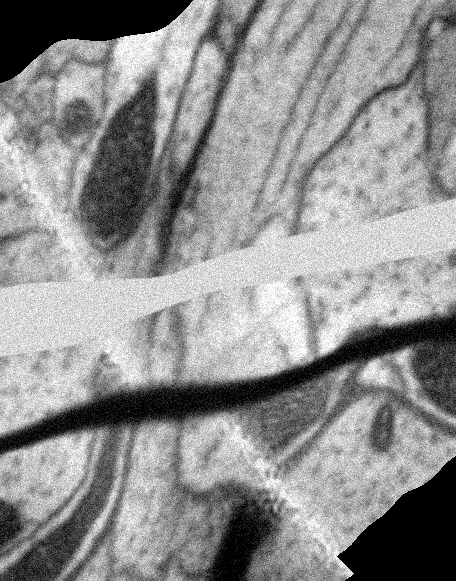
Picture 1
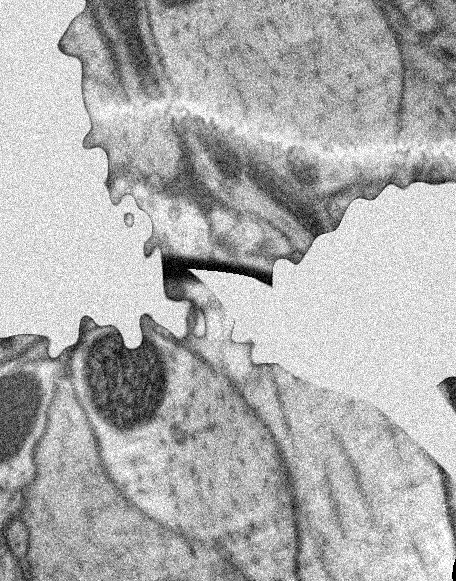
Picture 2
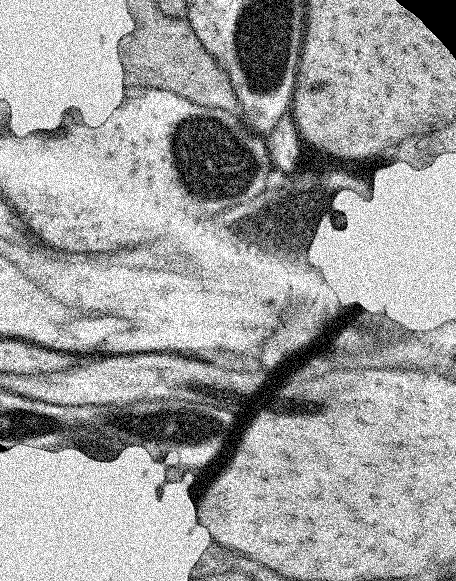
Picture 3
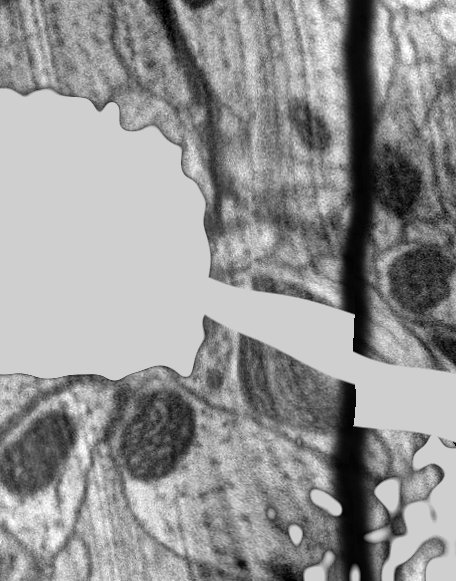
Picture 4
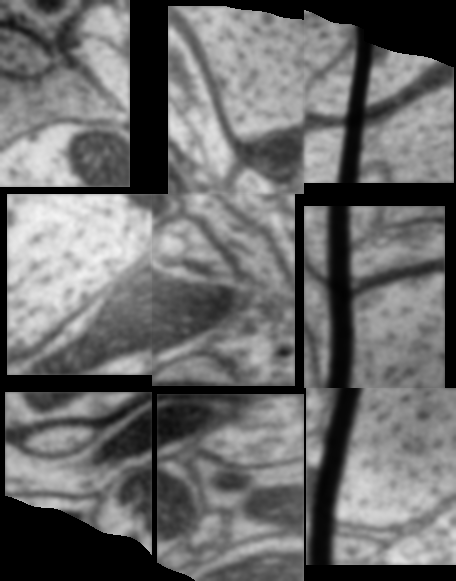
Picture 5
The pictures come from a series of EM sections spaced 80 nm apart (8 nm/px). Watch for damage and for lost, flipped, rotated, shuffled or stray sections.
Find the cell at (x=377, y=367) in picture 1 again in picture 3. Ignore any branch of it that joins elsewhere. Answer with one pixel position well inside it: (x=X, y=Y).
(x=283, y=144)

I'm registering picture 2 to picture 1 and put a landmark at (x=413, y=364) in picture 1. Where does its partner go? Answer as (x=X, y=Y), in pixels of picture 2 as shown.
(x=20, y=381)

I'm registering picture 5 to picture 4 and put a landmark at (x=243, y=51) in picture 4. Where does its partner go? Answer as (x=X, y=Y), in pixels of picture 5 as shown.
(x=394, y=329)

